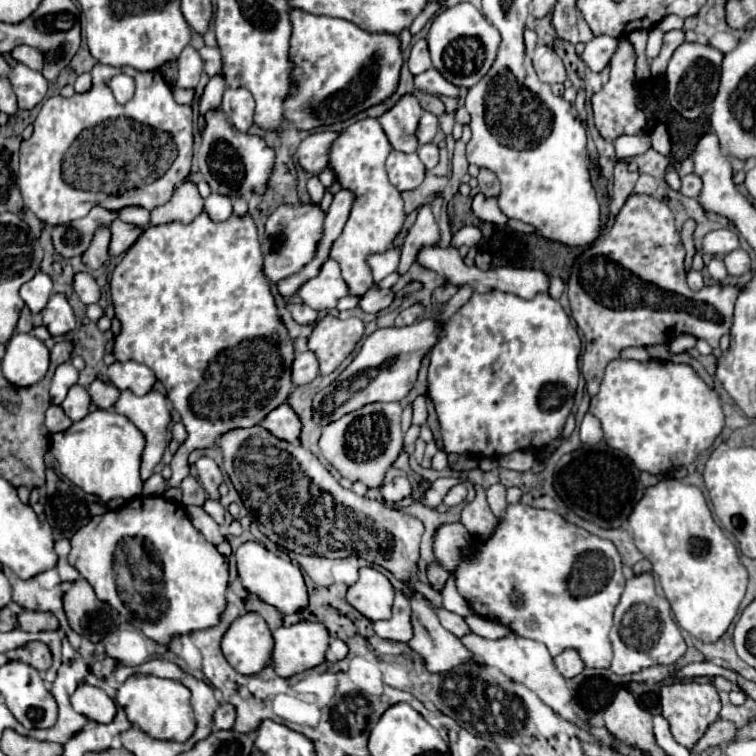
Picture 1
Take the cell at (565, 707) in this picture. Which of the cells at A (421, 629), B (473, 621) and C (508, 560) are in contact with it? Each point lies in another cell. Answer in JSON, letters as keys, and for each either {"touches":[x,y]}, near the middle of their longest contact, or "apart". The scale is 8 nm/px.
{"A":{"touches":[468,649]},"B":{"touches":[487,637]},"C":{"touches":[536,641]}}

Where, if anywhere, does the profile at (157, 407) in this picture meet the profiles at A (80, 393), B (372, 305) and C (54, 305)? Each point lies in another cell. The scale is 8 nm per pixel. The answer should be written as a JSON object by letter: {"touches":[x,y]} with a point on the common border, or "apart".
{"A":"apart","B":"apart","C":"apart"}

